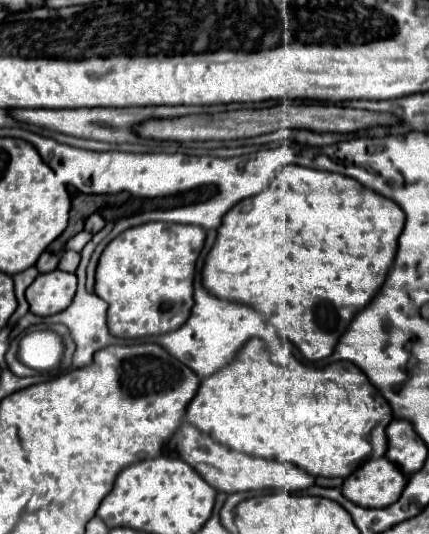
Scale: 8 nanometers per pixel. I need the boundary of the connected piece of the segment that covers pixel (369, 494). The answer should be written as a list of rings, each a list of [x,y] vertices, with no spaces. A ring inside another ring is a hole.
[[[371,459],[349,475],[343,483],[343,495],[355,505],[383,509],[393,505],[407,485],[405,473],[389,459]]]

